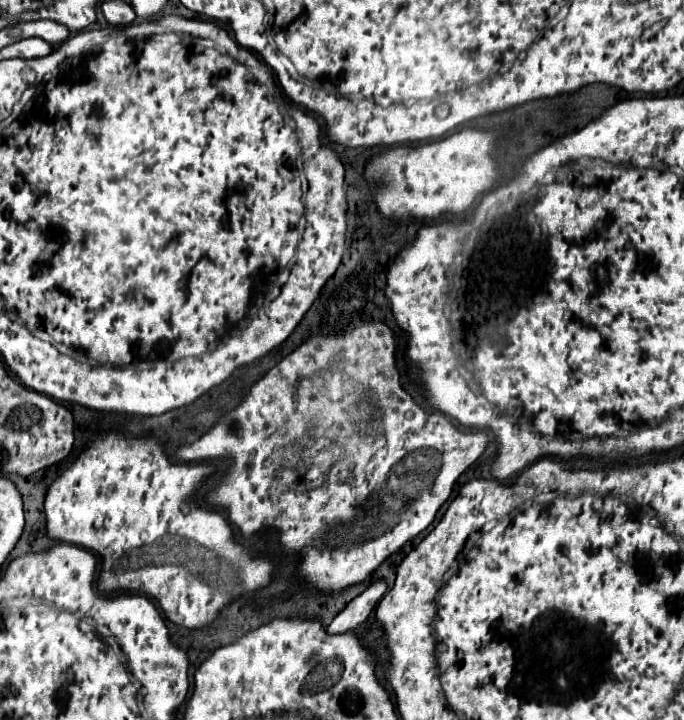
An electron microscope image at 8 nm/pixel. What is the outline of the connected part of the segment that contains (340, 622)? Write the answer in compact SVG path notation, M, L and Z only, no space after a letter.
M374 581L362 595L352 599L344 607L344 611L340 611L334 617L334 621L328 625L328 633L346 633L350 629L356 629L362 621L366 621L366 617L376 607L376 603L382 599L386 589L388 589L386 581Z

